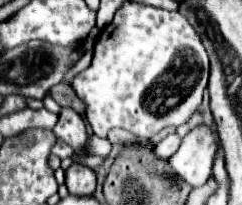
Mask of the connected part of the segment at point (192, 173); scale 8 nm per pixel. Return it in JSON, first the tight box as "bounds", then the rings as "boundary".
{"bounds":[169,127,219,187],"boundary":[[[195,127],[183,137],[179,151],[169,159],[173,171],[191,187],[207,183],[219,143],[211,127]]]}

